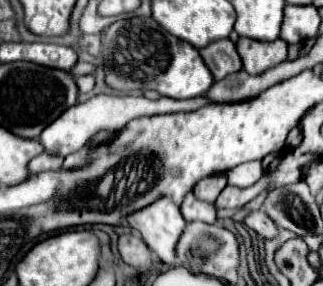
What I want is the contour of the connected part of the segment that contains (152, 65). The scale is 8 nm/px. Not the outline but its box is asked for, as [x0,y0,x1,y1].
[101,17,213,99]

